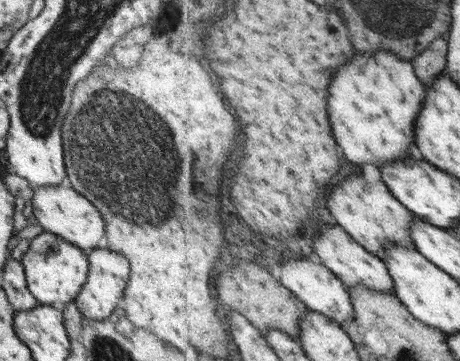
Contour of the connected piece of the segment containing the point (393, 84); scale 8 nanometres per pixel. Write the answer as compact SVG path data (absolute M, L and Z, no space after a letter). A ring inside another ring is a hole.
M377 52L374 56L356 55L354 61L338 71L330 85L330 119L344 155L360 168L368 163L380 168L417 154L414 129L427 94L411 59L389 52Z

